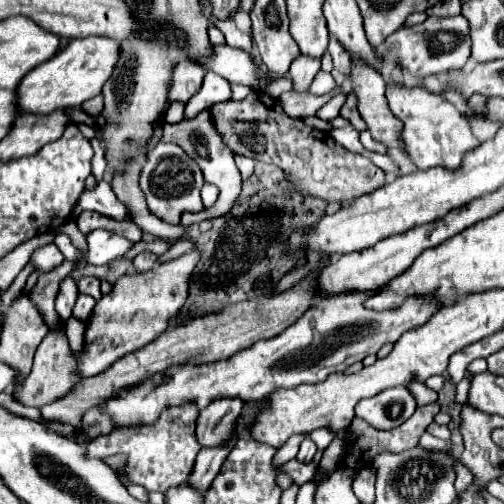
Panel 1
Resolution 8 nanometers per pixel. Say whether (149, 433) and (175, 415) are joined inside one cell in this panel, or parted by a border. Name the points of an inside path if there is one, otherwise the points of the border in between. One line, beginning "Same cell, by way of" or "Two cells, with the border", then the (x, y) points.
Same cell, by way of (162, 423)

